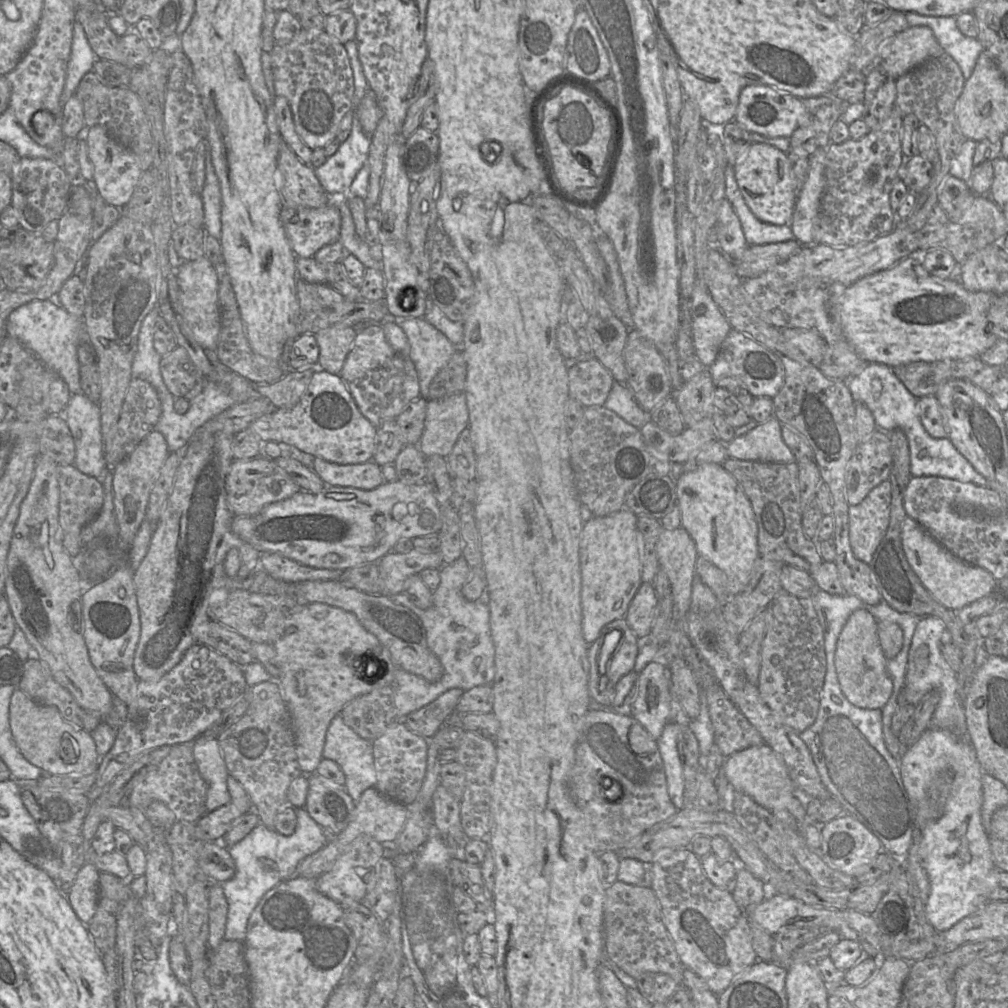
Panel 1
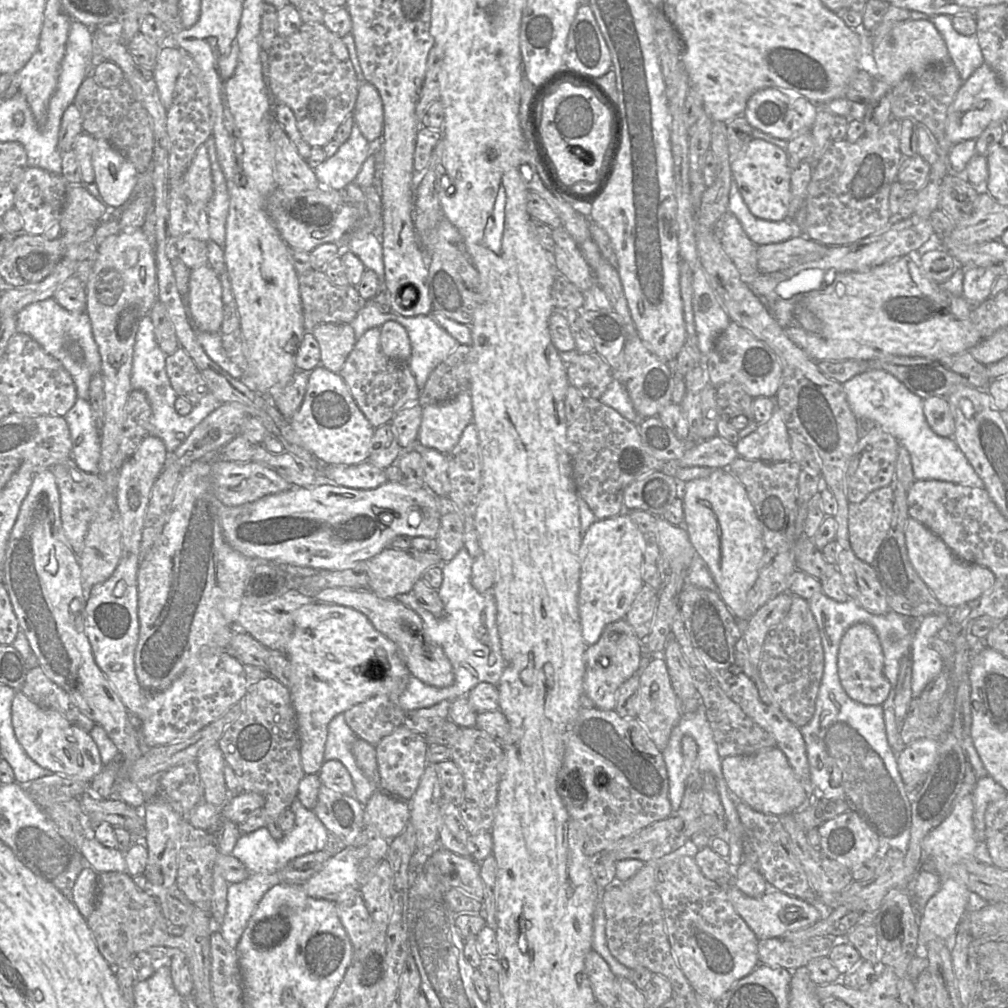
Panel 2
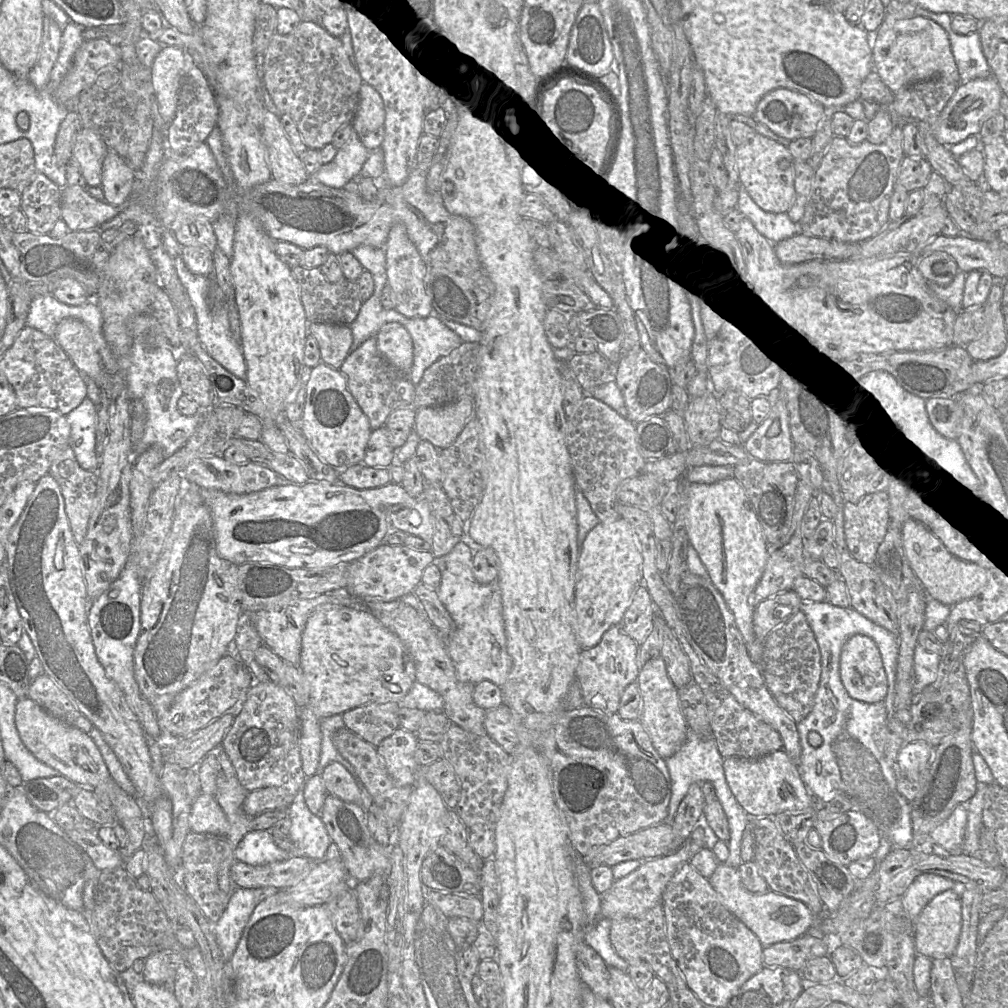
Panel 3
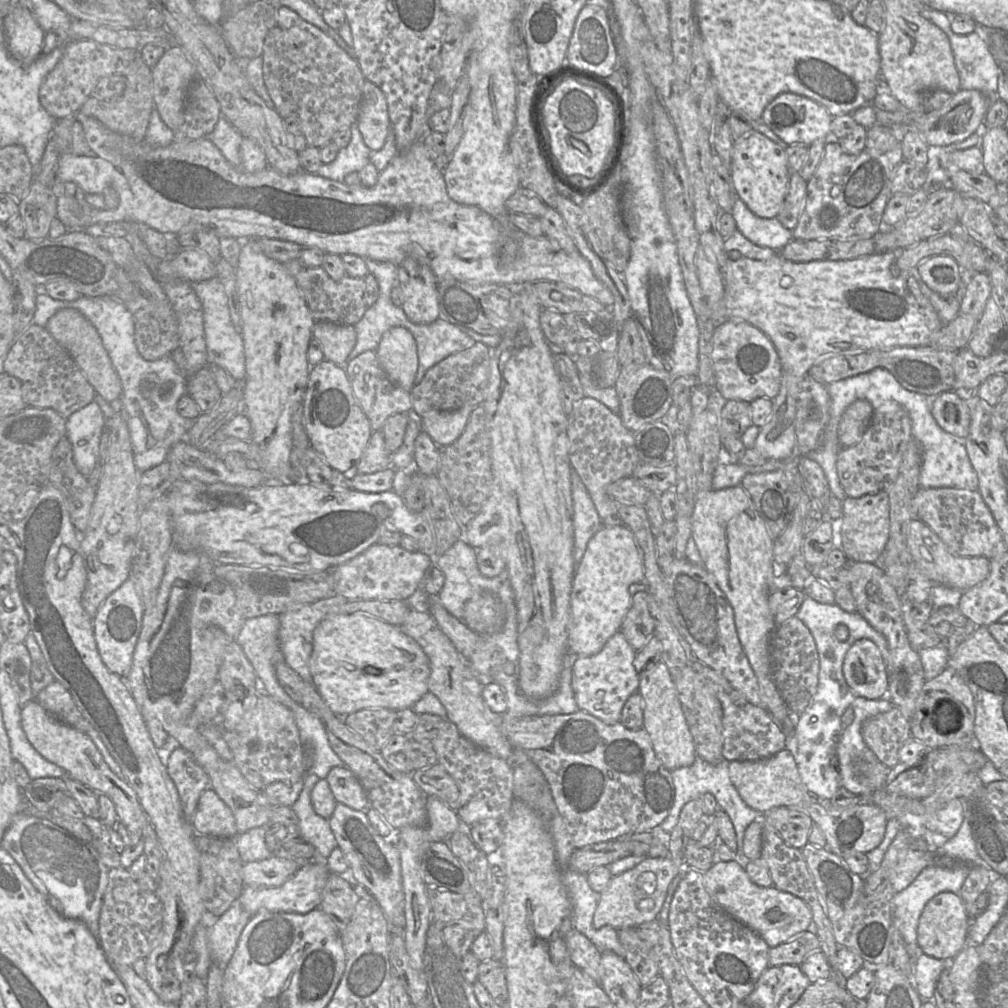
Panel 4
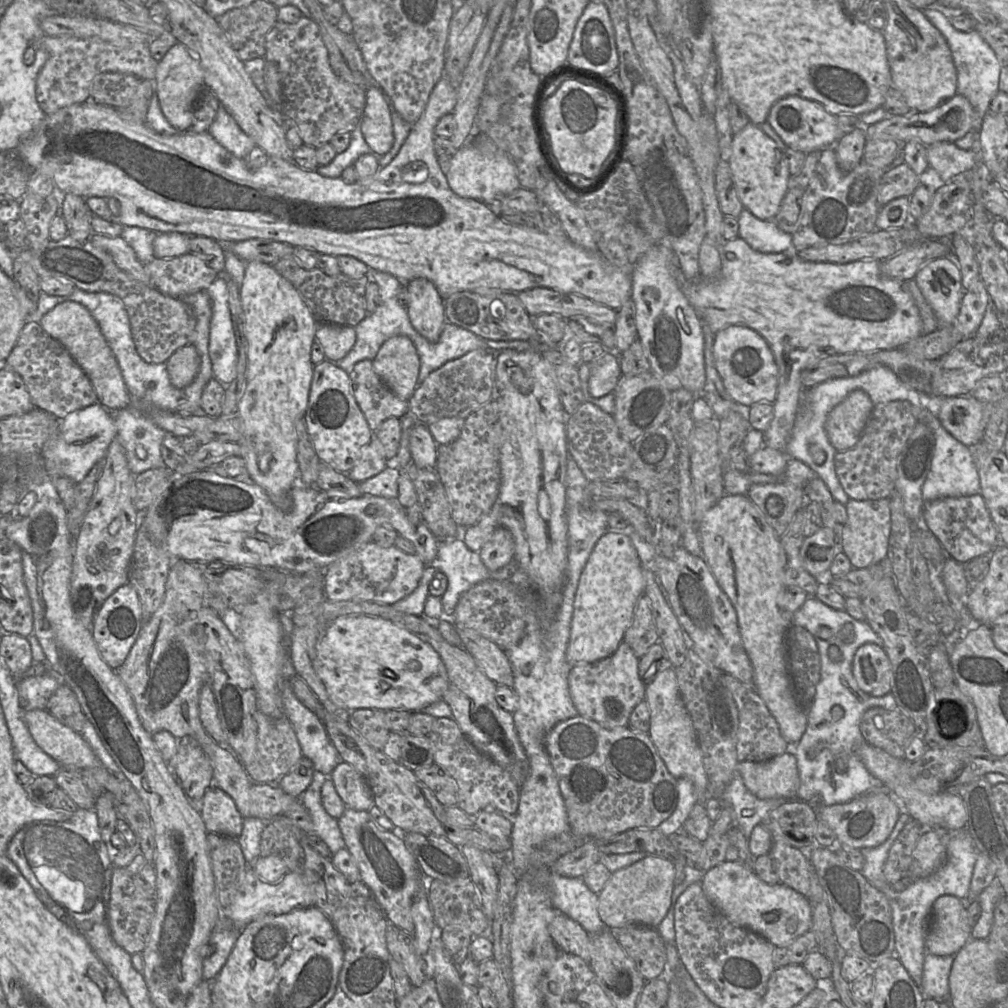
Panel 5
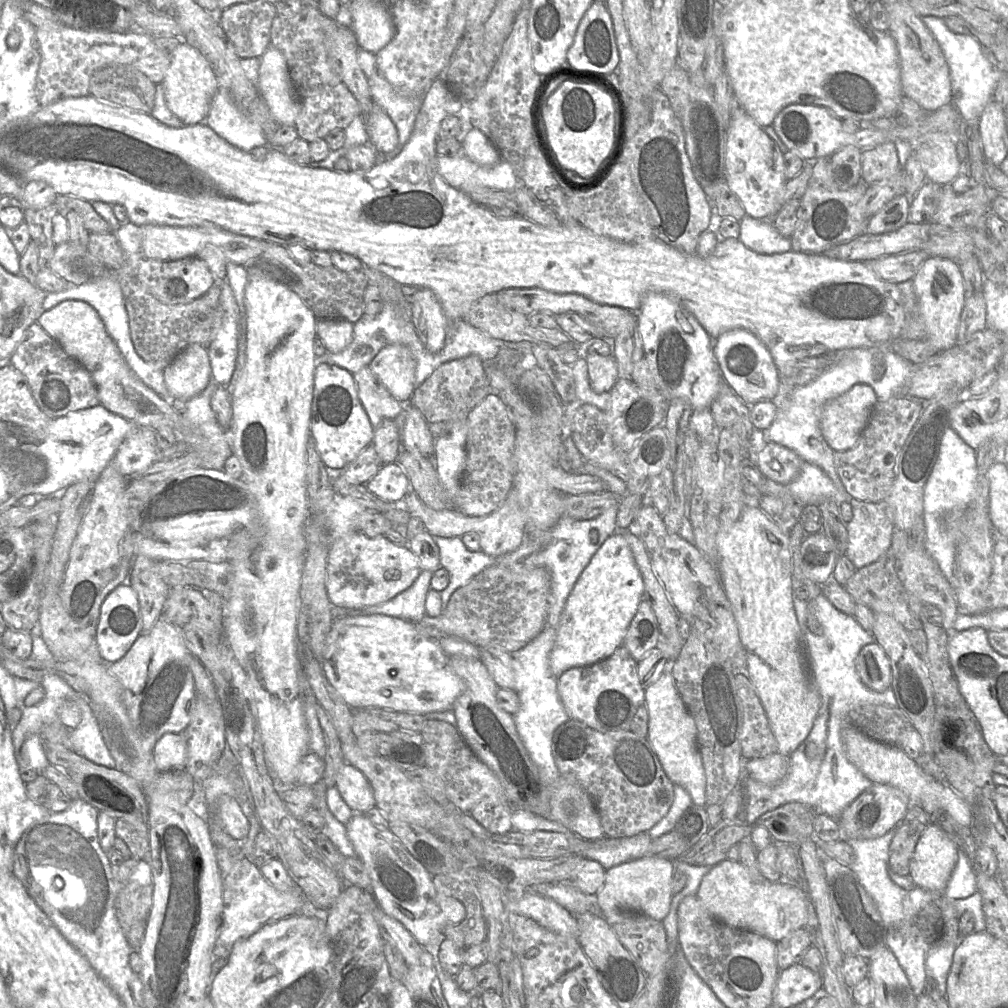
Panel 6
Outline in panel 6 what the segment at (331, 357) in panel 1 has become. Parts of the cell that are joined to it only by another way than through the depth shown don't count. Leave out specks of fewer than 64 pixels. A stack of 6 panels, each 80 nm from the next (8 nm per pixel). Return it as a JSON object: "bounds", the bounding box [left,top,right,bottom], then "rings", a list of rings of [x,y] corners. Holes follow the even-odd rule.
{"bounds":[316,319,353,353],"rings":[[[322,319],[316,324],[316,335],[330,353],[344,350],[353,340],[353,324],[344,319]]]}

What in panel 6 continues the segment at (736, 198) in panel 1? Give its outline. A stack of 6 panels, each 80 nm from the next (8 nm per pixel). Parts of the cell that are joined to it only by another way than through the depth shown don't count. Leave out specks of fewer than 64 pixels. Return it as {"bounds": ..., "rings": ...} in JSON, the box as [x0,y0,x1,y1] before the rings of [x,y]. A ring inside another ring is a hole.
{"bounds":[739,215,791,255],"rings":[[[745,215],[739,222],[739,240],[750,250],[765,255],[791,250],[791,238],[781,235],[772,220],[759,220]]]}

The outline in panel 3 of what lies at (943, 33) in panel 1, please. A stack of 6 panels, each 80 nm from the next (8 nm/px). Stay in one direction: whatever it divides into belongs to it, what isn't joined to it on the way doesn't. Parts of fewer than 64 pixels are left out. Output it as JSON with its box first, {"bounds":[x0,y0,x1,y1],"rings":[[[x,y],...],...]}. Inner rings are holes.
{"bounds":[915,7,992,82],"rings":[[[917,7],[915,12],[916,15],[938,23],[947,32],[961,82],[992,76],[992,71],[983,53],[978,31],[968,35],[956,33],[952,29],[952,15],[949,13],[935,13],[921,7]]]}

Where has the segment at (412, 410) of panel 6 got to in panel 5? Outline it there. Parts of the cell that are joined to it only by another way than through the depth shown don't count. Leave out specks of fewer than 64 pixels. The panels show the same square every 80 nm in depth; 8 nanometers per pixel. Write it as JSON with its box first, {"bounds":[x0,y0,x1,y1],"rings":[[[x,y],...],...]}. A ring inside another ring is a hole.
{"bounds":[409,422,438,469],"rings":[[[418,422],[411,432],[409,447],[412,463],[419,468],[434,469],[437,462],[438,444],[427,425]]]}

